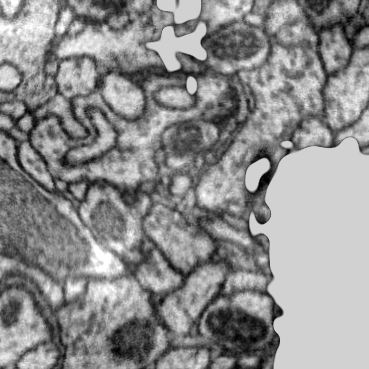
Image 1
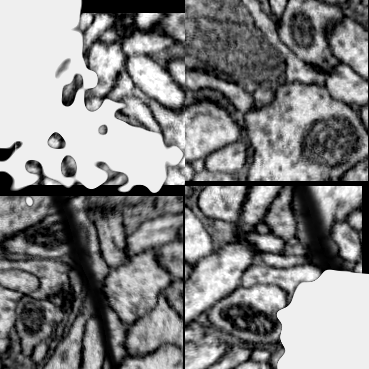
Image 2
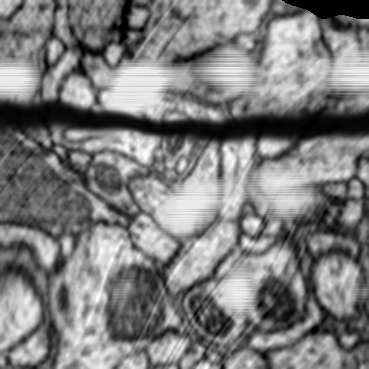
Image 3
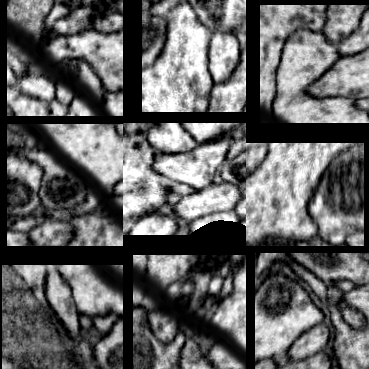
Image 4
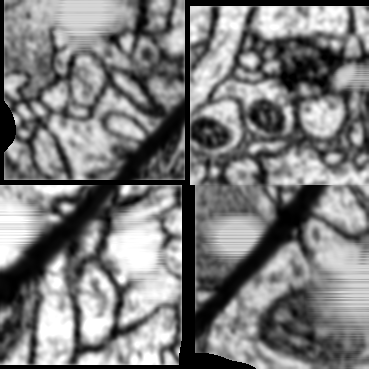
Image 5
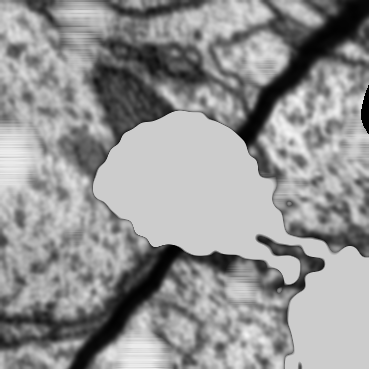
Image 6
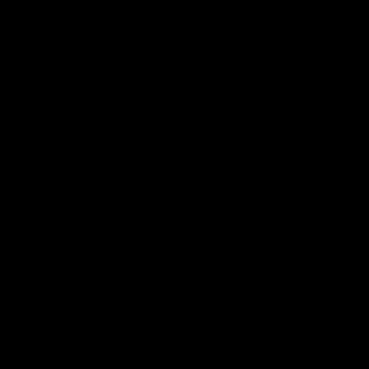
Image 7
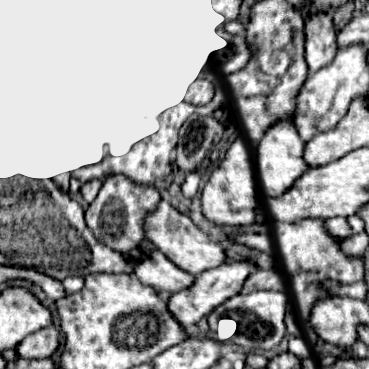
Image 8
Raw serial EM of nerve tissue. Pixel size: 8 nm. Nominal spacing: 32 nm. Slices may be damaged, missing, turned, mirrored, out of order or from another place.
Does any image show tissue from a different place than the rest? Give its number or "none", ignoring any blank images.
6

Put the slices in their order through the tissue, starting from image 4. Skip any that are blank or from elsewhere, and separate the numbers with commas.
4, 1, 8, 2, 3, 5

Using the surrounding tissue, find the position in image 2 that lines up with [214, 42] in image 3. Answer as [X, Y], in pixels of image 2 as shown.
[39, 215]

